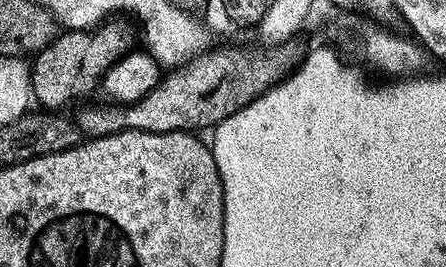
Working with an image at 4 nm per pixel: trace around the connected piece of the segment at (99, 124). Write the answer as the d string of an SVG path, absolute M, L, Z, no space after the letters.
M299 40L283 41L280 45L261 48L261 53L243 53L240 49L205 51L191 61L173 68L168 78L150 90L141 101L133 105L103 103L92 105L74 120L85 138L105 137L123 129L137 129L151 133L170 131L211 130L246 107L255 97L260 97L287 78L302 61Z

